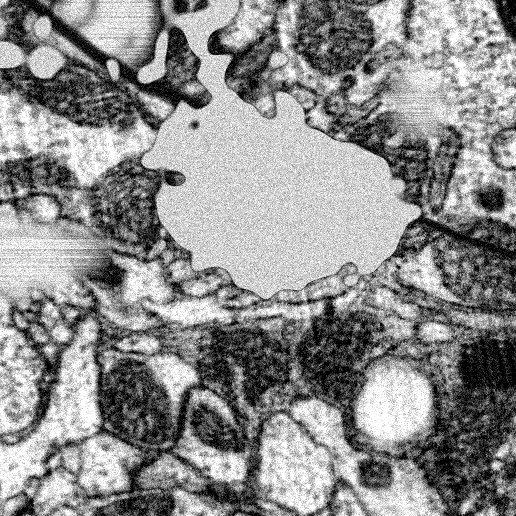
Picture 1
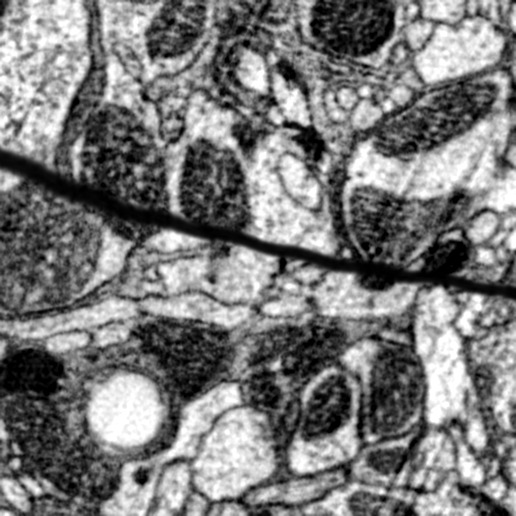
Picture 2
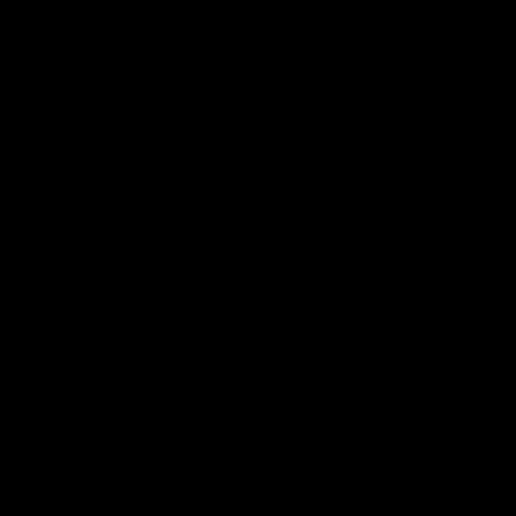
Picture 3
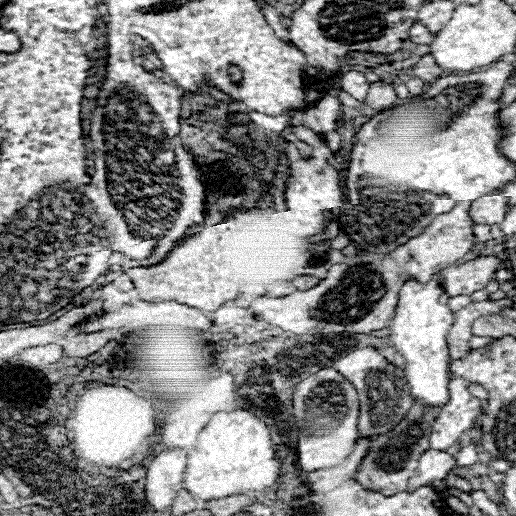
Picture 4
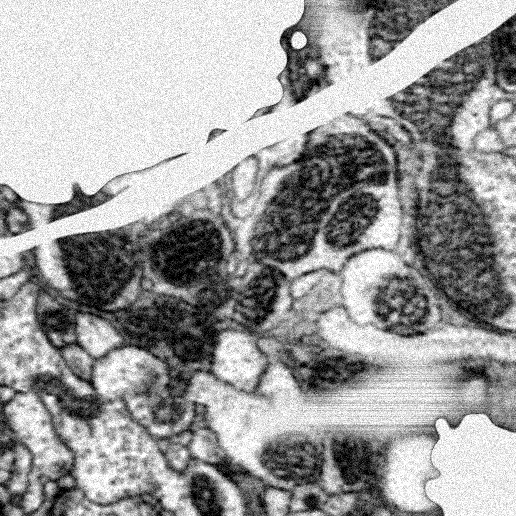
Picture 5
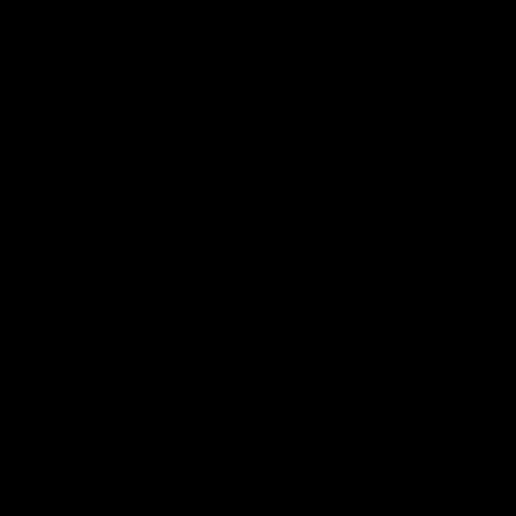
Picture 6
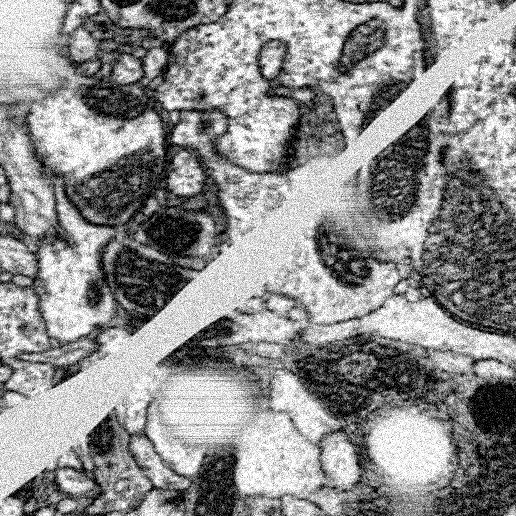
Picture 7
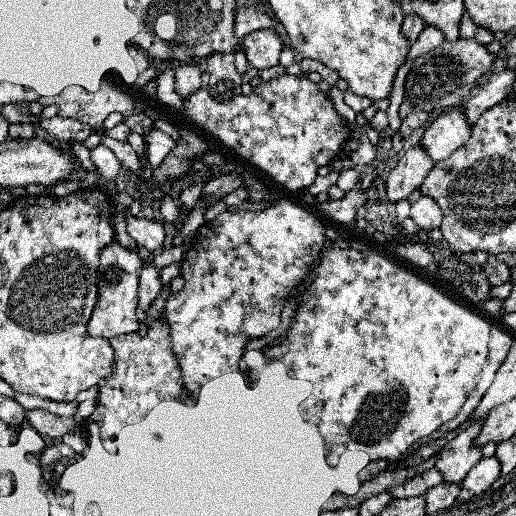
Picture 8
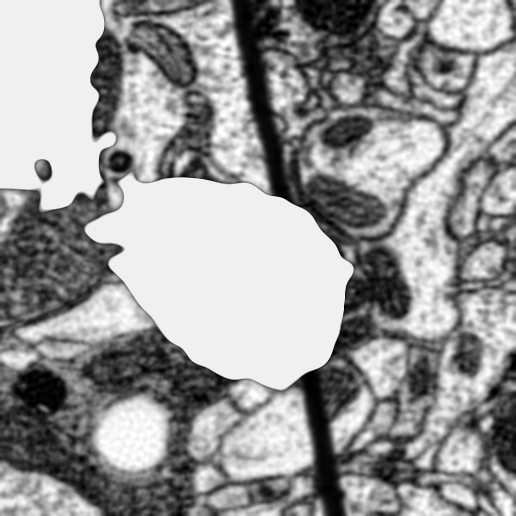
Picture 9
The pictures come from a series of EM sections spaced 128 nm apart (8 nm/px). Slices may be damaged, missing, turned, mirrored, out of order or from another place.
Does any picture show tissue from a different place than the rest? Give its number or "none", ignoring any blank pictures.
8

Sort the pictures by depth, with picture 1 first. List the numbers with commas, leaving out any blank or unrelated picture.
1, 2, 4, 7, 9, 5

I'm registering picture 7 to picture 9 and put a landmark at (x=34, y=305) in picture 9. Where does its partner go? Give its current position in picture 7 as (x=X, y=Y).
(x=493, y=314)

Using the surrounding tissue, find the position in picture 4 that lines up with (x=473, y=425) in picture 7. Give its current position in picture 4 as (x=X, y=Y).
(x=48, y=406)

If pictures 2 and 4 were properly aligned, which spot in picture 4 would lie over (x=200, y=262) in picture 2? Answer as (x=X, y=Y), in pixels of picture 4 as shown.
(x=185, y=276)

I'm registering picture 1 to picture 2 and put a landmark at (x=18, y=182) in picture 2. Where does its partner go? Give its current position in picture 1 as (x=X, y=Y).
(x=503, y=214)

